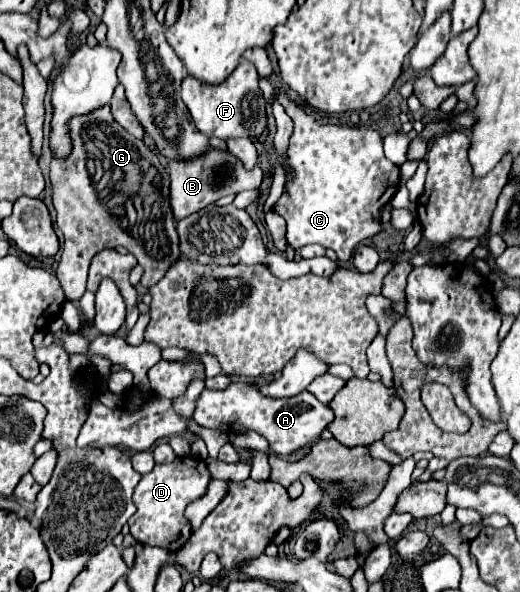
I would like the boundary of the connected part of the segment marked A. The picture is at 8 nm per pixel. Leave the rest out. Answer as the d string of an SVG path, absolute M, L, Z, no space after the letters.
M232 382L226 390L204 390L196 402L192 418L204 428L216 428L226 434L254 430L270 442L270 450L278 456L288 456L320 438L332 416L316 416L316 398L310 392L300 392L292 398L266 398L248 382Z

